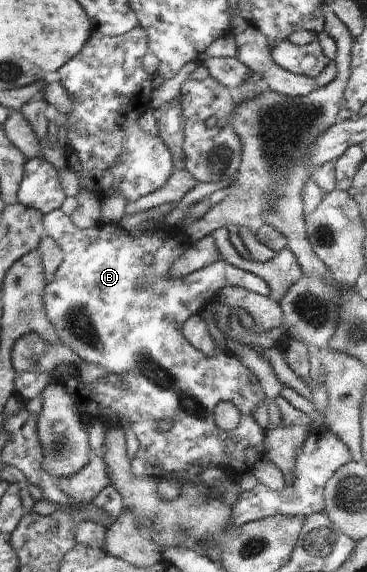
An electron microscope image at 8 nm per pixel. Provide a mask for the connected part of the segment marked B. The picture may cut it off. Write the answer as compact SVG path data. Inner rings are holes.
M32 157L31 159L26 159L24 165L24 174L22 180L19 184L19 189L17 192L18 202L26 205L27 207L35 208L39 210L43 216L43 225L45 228L46 235L48 235L52 240L55 240L58 243L58 246L62 249L63 259L61 265L58 266L58 270L55 272L54 280L51 280L45 286L45 291L43 292L43 301L45 304L45 310L47 311L48 320L52 323L52 326L55 328L58 338L61 340L62 345L66 345L70 350L74 351L74 354L77 354L83 361L88 361L91 363L96 363L98 366L101 366L108 374L117 374L121 376L120 386L114 386L111 380L106 377L101 377L97 383L94 383L92 386L88 387L86 384L79 382L77 379L71 380L67 377L63 380L63 388L75 402L75 408L78 409L80 415L82 414L91 414L100 420L104 427L108 430L109 428L121 428L122 419L126 420L132 430L134 430L136 438L139 440L139 447L137 453L133 456L131 460L131 469L134 475L141 475L147 477L155 477L162 479L166 474L185 471L191 473L202 473L203 475L207 474L209 468L218 468L225 472L225 476L228 477L228 480L224 480L224 490L227 490L220 497L223 498L223 501L226 502L231 507L231 514L229 524L234 527L239 527L245 524L248 524L250 521L259 521L260 519L265 519L274 515L284 515L287 517L307 517L316 513L322 513L325 510L325 498L324 498L324 487L326 481L341 467L344 466L347 462L351 461L351 452L349 448L337 437L337 434L333 432L322 430L320 434L310 435L300 450L299 455L297 456L294 466L294 474L292 481L289 483L289 487L282 489L281 491L272 490L270 487L263 485L262 483L257 483L252 490L240 492L240 484L242 484L242 474L247 471L252 470L253 464L259 459L265 459L266 456L266 444L263 443L265 437L265 430L258 426L258 423L254 418L254 411L256 411L261 406L265 406L268 402L265 392L262 390L260 381L252 374L251 370L248 370L235 356L230 354L225 354L223 351L218 355L208 358L203 352L200 352L197 348L194 348L186 337L182 334L181 326L183 322L186 322L186 319L196 312L200 312L202 304L206 300L211 300L211 297L217 294L217 291L222 290L224 287L242 287L250 292L255 292L261 294L262 296L268 297L270 294L270 289L268 284L262 280L259 276L253 275L251 272L236 268L234 265L229 265L226 261L223 261L219 258L216 262L201 268L200 270L191 272L185 277L178 277L177 279L168 278L169 268L172 266L172 263L184 254L184 251L190 246L190 240L185 234L185 226L178 224L176 225L167 225L160 230L159 234L154 234L152 229L142 230L139 235L133 237L130 232L126 232L122 226L119 224L108 224L98 220L90 230L87 229L78 229L74 226L72 219L64 212L61 211L62 203L67 197L65 195L64 189L59 181L59 172L56 168L44 159L44 157ZM146 281L149 285L147 287L142 287L141 282ZM222 401L232 402L236 408L241 412L242 418L239 422L239 425L233 431L223 431L220 430L215 425L215 406ZM167 421L169 427L165 431L160 431L160 423Z

